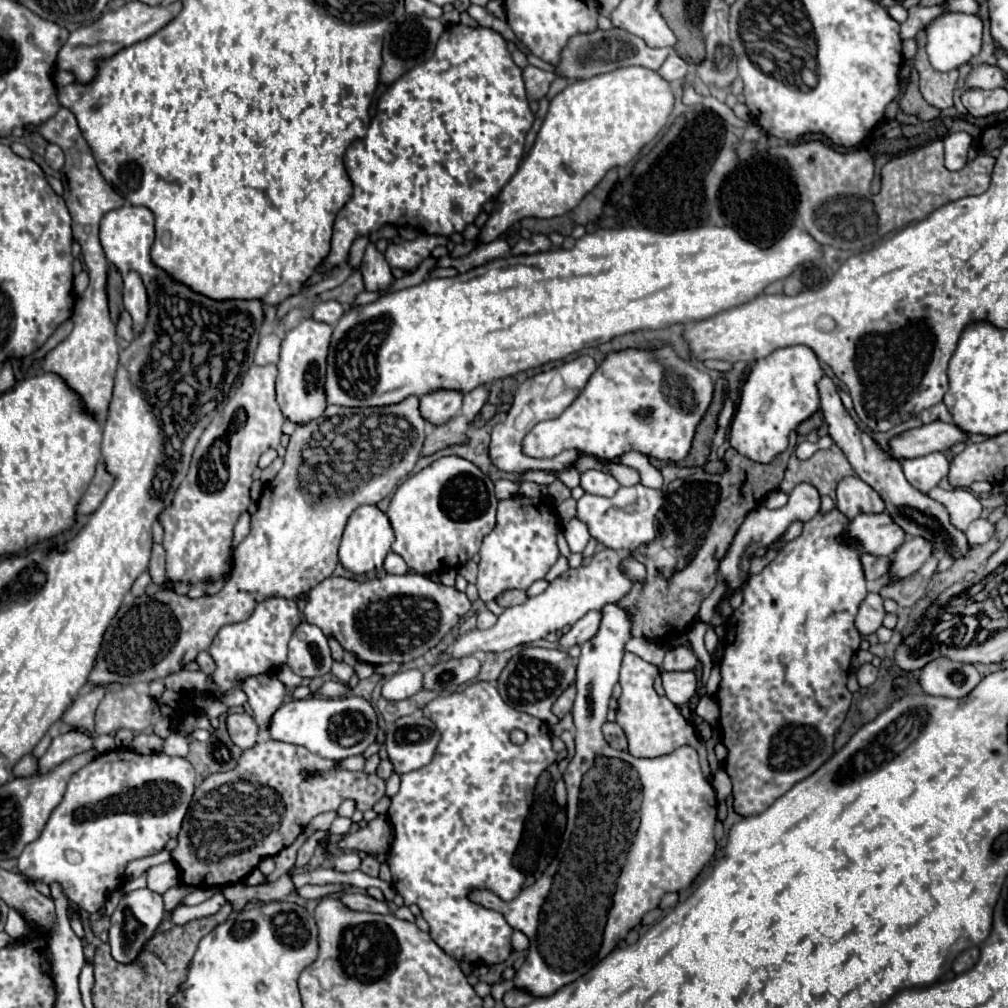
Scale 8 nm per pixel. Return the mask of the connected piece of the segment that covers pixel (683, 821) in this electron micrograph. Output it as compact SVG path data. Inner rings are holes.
M610 603L602 609L598 635L582 645L576 677L578 693L572 709L576 723L576 753L564 771L564 783L568 789L568 823L554 861L534 885L522 889L520 895L510 903L504 903L486 889L474 891L470 895L472 901L488 909L498 909L506 917L510 927L522 931L530 939L528 957L524 965L516 971L514 987L526 987L526 991L530 991L530 995L534 997L552 995L566 983L572 983L574 979L590 971L628 935L630 929L634 929L642 921L648 911L658 907L660 899L666 893L686 889L712 859L716 849L714 823L718 801L712 785L702 775L698 753L692 747L678 747L670 755L654 759L634 759L628 751L616 751L602 739L600 727L606 721L608 701L612 697L612 687L618 683L624 643L628 639L630 615L616 603Z

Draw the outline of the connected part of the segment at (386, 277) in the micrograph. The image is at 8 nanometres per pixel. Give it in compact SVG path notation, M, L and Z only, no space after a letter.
M368 243L368 247L366 247L360 271L364 277L366 291L384 291L394 283L390 265L386 263L384 255L372 243Z

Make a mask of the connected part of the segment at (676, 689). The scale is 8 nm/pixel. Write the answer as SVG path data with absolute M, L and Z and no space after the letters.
M662 671L662 683L664 683L668 699L676 705L688 703L690 697L696 693L696 675L694 675L694 671L680 671L680 673Z

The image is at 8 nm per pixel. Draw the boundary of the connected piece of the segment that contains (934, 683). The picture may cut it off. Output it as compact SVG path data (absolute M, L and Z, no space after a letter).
M940 657L924 667L920 675L920 689L934 697L962 699L980 683L980 679L982 677L974 665L962 665Z

